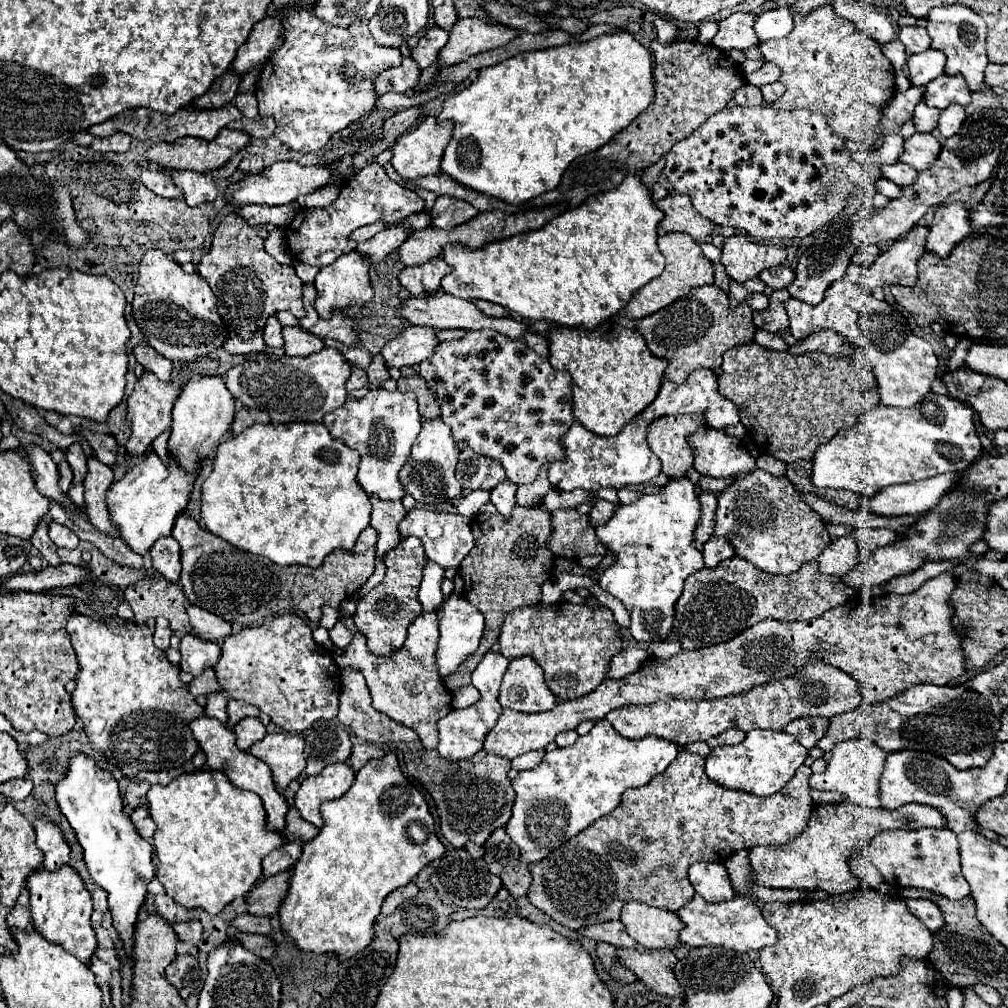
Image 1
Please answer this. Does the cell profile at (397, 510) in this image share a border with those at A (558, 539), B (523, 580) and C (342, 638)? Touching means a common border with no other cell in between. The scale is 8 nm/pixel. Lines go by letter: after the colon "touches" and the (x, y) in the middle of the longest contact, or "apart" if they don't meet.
A: apart
B: apart
C: apart

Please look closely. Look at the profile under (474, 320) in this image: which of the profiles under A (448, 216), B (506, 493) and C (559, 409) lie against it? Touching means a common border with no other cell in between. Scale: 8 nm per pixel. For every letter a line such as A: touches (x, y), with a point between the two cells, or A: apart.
A: apart
B: apart
C: touches (495, 330)

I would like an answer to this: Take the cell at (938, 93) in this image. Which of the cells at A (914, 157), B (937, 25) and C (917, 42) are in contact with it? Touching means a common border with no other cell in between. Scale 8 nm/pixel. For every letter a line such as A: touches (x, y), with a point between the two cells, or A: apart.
A: apart
B: touches (961, 77)
C: apart

